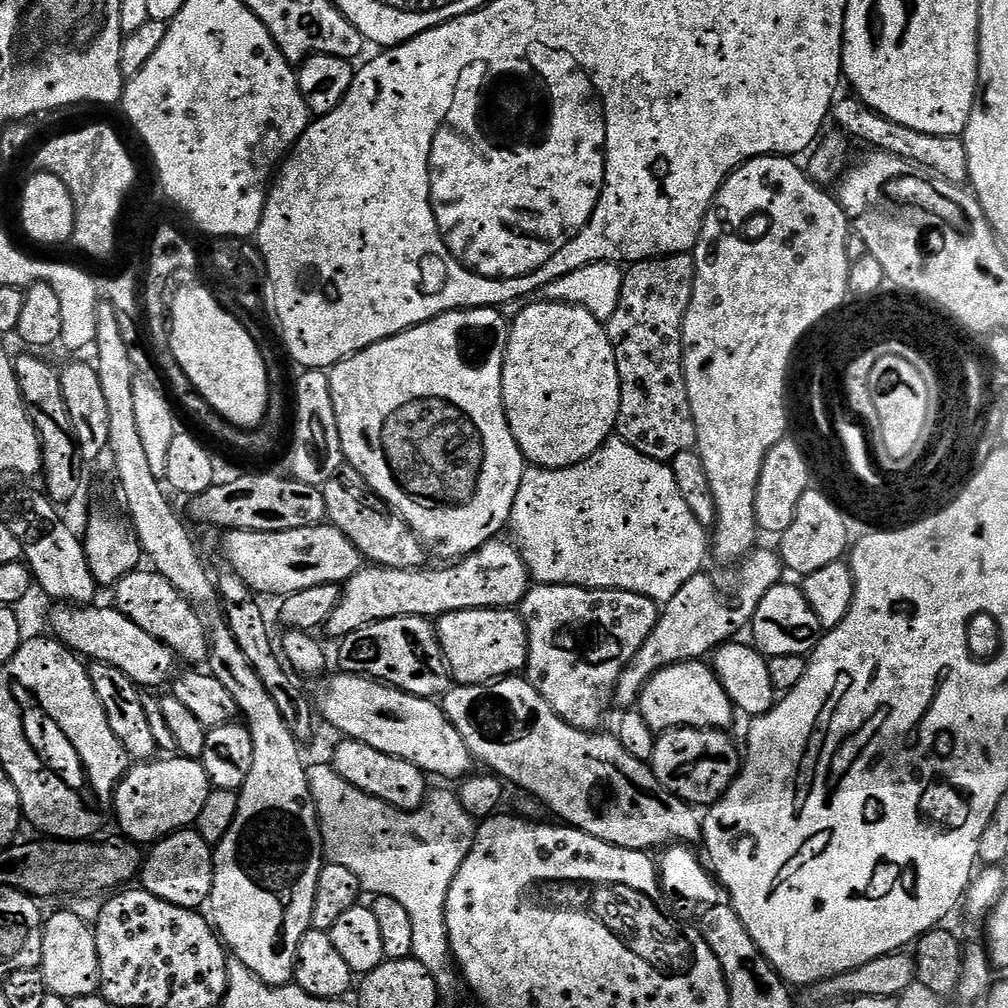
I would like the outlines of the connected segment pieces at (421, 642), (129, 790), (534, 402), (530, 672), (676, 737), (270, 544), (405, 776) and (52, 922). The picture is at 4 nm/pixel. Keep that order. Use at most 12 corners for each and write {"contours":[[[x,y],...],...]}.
{"contours":[[[426,616],[343,637],[340,665],[443,697],[452,669]],[[196,758],[129,767],[114,813],[151,846],[195,825],[213,790]],[[577,304],[511,321],[502,394],[529,465],[616,431],[608,329]],[[536,584],[518,605],[526,678],[601,727],[657,601]],[[719,728],[656,737],[652,773],[672,796],[711,806],[742,767]],[[328,522],[232,530],[224,556],[256,594],[343,585],[360,551]],[[341,739],[331,765],[350,786],[395,808],[430,791],[421,768]],[[74,912],[45,919],[41,972],[64,999],[100,988],[95,931]]]}

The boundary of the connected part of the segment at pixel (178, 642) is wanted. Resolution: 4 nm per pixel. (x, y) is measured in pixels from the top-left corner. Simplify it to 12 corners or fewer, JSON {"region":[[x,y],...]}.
{"region":[[155,570],[126,574],[114,607],[181,661],[207,661],[197,605]]}

